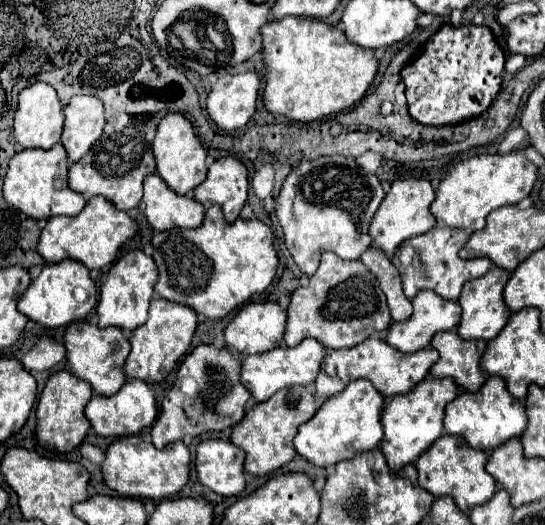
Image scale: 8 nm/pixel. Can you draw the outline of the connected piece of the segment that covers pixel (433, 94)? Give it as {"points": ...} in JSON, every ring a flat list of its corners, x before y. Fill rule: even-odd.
{"points":[[443,24,423,46,423,52,413,58,403,70,401,78,407,94,407,104,409,104,409,114,413,120,425,126,449,126,457,124,461,120,469,120,473,116,479,116,489,108,497,92,501,90,501,78,503,78,503,64,505,64,505,54,499,48,499,44,493,38,493,32,487,26,453,26,453,24]]}

